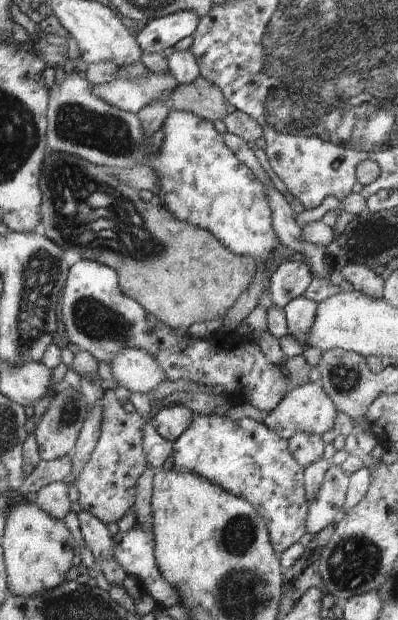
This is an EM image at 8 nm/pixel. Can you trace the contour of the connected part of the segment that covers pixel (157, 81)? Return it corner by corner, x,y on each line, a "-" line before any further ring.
149,70
147,78
123,80
114,77
110,82
92,85
90,92
113,107
136,115
164,90
176,90
178,87
177,80
169,72
156,74

